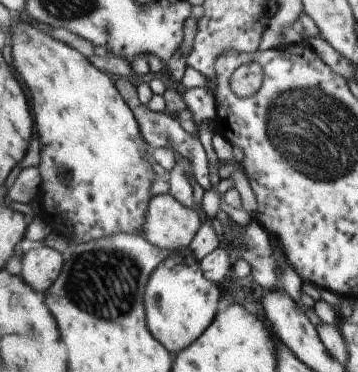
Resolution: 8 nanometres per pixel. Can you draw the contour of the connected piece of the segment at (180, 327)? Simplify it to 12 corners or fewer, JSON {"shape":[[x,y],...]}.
{"shape":[[191,247],[152,272],[148,327],[177,355],[219,315],[222,288]]}

